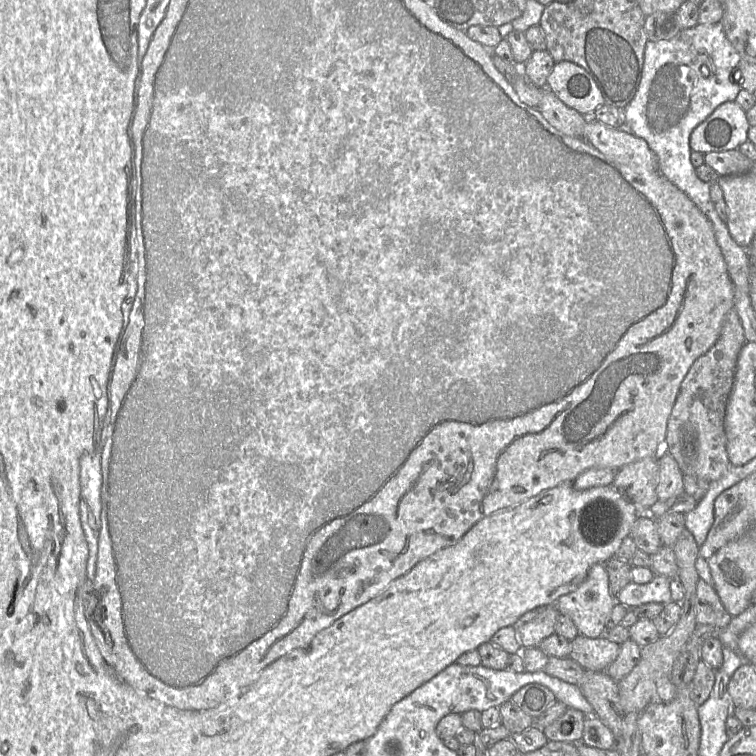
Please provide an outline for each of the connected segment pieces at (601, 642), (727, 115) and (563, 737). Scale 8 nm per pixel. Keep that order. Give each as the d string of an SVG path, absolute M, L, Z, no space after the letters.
M579 634L571 641L569 658L584 670L606 671L619 652L620 644L616 642L604 637L589 638Z
M735 101L719 105L690 135L691 151L707 154L738 149L748 140L750 124Z
M568 707L563 715L543 729L543 733L549 741L578 743L582 741L585 717L582 711Z

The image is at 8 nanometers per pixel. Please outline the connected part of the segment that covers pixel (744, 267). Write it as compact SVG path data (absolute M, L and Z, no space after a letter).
M721 219L716 220L713 230L734 288L749 293L749 269L751 265L749 251L736 243L729 232L727 223Z

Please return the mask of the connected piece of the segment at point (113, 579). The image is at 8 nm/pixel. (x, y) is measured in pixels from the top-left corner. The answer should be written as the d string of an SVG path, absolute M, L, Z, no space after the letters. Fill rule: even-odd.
M675 255L674 266L672 268L673 281L668 287L667 296L664 297L664 301L660 301L660 304L657 307L658 311L648 314L643 320L632 326L627 334L612 350L612 352L601 363L601 366L597 369L597 371L595 371L589 377L586 377L584 380L581 380L579 385L562 399L540 407L531 413L512 418L489 420L484 423L469 423L458 420L445 420L428 429L428 431L415 443L415 445L402 460L399 466L387 478L385 478L382 483L364 501L362 501L359 505L355 506L352 509L328 519L317 528L315 528L307 536L306 544L304 546L304 556L299 562L298 571L296 572L296 584L294 574L293 585L291 585L290 589L287 589L288 598L286 599L285 605L282 606L281 611L276 611L275 616L277 617L277 619L275 620L273 627L267 627L268 631L258 636L255 641L253 641L240 651L221 660L205 678L195 684L186 686L175 686L168 684L153 675L133 653L126 636L125 626L123 622L122 599L117 584L116 561L108 528L108 511L104 511L104 508L101 508L97 562L93 583L96 590L101 590L101 595L99 597L97 606L103 607L104 612L106 612L108 616L108 619L111 619L113 624L113 633L111 633L110 638L112 641L112 653L114 656L113 669L115 670L115 674L138 693L144 694L165 705L180 710L196 711L215 708L221 703L225 702L231 695L237 695L237 693L241 689L244 689L246 686L253 683L266 667L277 661L279 658L285 656L294 649L307 648L318 632L329 627L336 620L343 617L350 611L360 607L361 605L378 596L380 593L385 591L395 580L410 572L410 570L412 570L418 563L440 550L457 544L474 525L476 525L484 518L489 517L502 510L515 508L516 506L519 506L520 504L540 494L543 491L555 488L562 484L573 483L573 481L582 472L588 469L609 468L613 470L619 470L623 466L641 460L643 458L651 456L658 457L665 442L668 419L685 376L687 375L692 364L700 356L705 354L716 343L720 336L726 314L716 314L715 309L721 308L721 304L734 304L734 294L726 293L726 289L724 288L724 281L722 281L720 276L704 275L703 272L697 272L698 267L688 267L688 265L685 263L682 267L679 255Z

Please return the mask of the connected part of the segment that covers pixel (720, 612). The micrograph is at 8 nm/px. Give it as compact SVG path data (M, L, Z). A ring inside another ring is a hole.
M699 578L696 585L696 622L727 627L732 616L724 608L714 587Z

